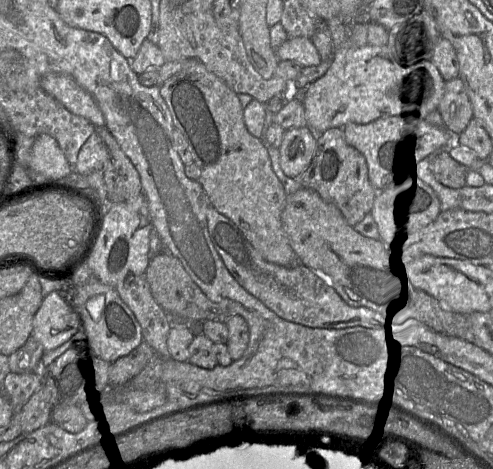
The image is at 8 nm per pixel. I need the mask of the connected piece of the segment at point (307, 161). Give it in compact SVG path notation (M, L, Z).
M308 127L285 131L279 151L280 165L287 176L297 177L309 167L316 152L317 133Z

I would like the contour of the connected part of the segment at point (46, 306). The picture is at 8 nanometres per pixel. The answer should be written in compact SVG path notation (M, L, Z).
M58 292L46 295L32 320L32 337L42 346L44 352L50 351L66 342L74 333L76 316L67 303L61 300Z

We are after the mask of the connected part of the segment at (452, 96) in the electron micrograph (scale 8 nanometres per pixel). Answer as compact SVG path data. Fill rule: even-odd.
M460 78L445 83L440 116L453 135L460 135L474 118L472 104Z

